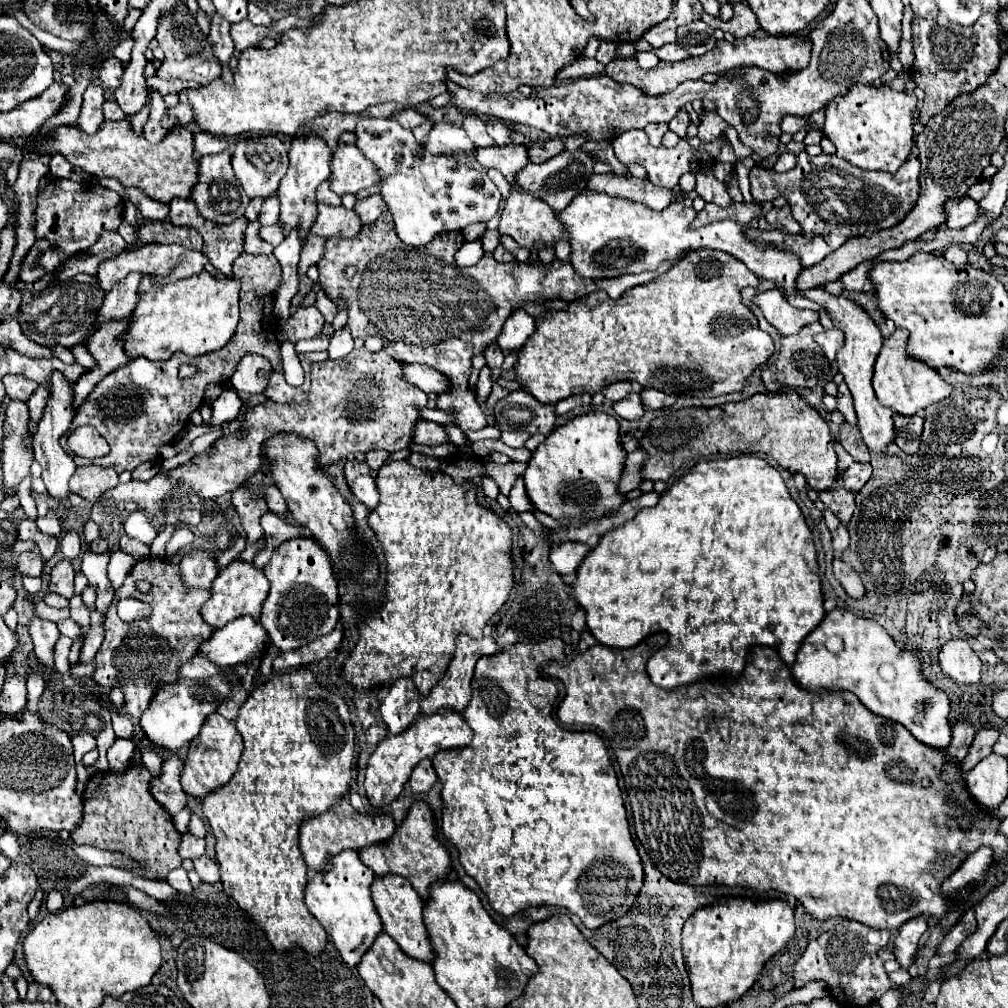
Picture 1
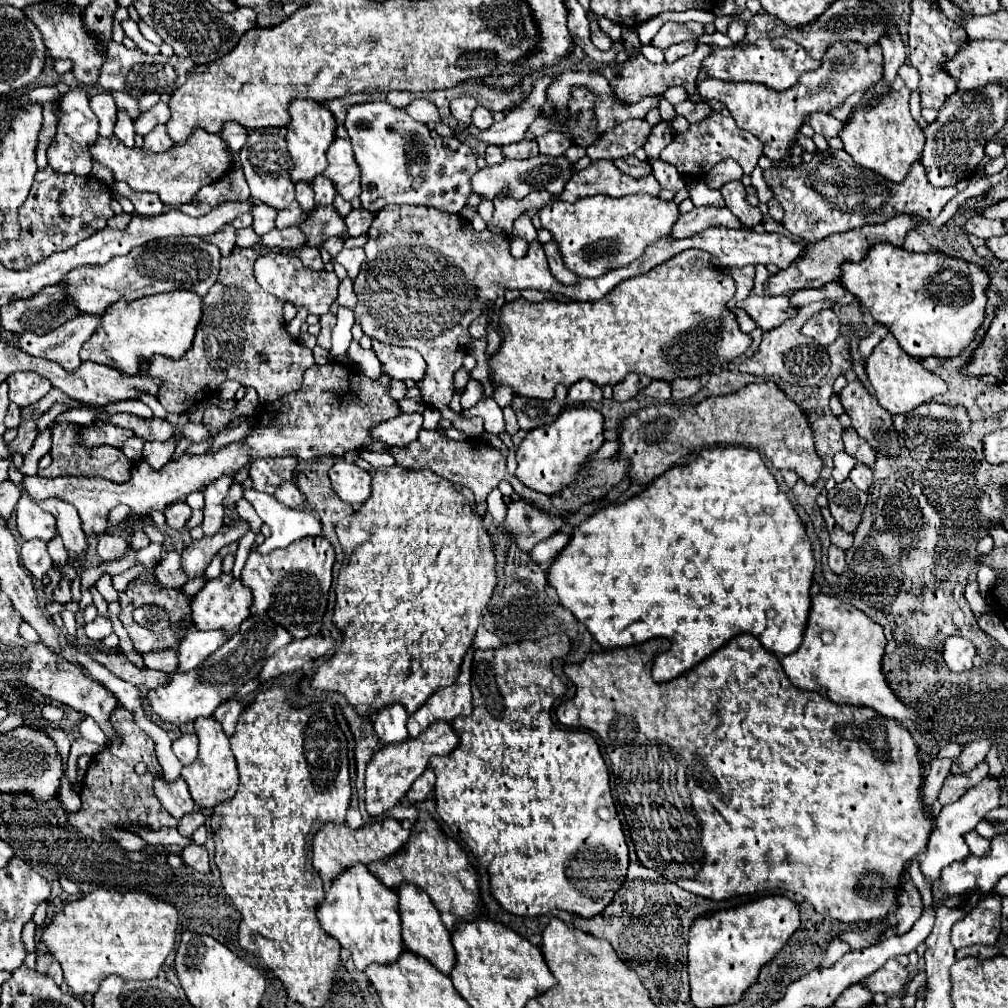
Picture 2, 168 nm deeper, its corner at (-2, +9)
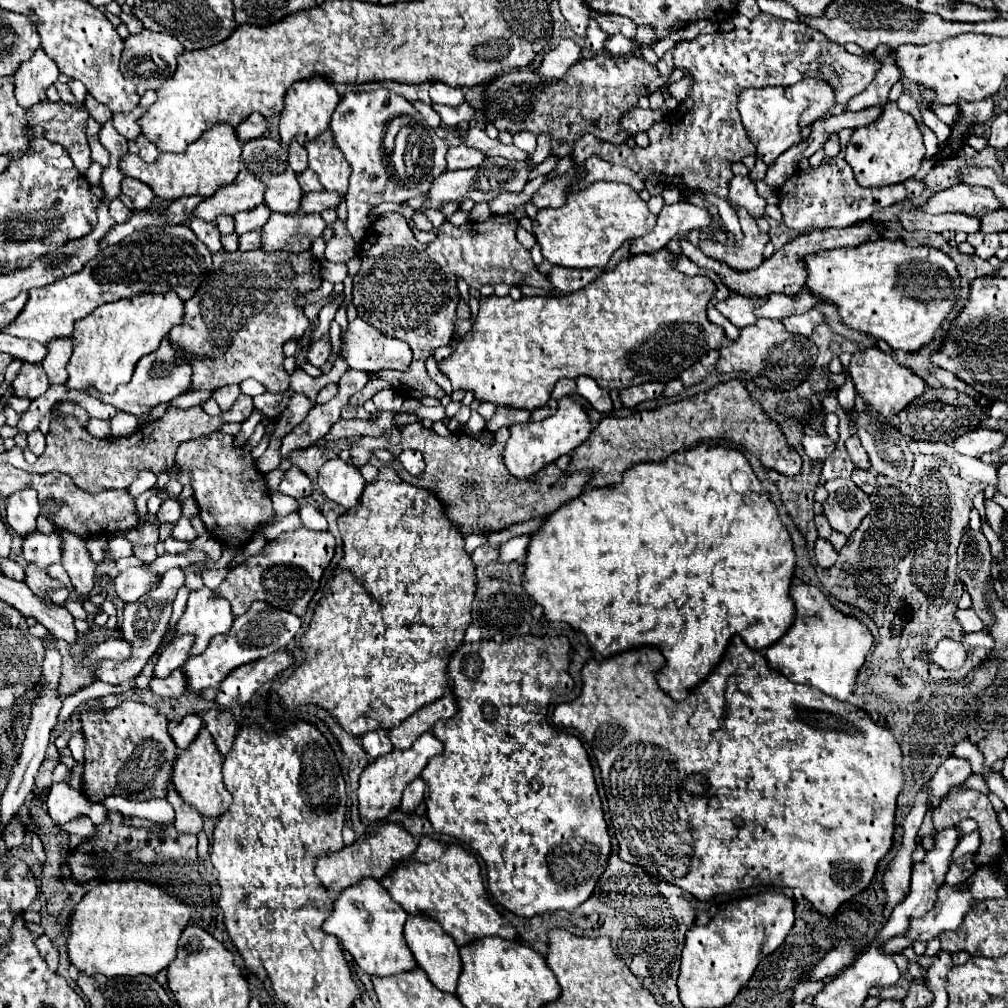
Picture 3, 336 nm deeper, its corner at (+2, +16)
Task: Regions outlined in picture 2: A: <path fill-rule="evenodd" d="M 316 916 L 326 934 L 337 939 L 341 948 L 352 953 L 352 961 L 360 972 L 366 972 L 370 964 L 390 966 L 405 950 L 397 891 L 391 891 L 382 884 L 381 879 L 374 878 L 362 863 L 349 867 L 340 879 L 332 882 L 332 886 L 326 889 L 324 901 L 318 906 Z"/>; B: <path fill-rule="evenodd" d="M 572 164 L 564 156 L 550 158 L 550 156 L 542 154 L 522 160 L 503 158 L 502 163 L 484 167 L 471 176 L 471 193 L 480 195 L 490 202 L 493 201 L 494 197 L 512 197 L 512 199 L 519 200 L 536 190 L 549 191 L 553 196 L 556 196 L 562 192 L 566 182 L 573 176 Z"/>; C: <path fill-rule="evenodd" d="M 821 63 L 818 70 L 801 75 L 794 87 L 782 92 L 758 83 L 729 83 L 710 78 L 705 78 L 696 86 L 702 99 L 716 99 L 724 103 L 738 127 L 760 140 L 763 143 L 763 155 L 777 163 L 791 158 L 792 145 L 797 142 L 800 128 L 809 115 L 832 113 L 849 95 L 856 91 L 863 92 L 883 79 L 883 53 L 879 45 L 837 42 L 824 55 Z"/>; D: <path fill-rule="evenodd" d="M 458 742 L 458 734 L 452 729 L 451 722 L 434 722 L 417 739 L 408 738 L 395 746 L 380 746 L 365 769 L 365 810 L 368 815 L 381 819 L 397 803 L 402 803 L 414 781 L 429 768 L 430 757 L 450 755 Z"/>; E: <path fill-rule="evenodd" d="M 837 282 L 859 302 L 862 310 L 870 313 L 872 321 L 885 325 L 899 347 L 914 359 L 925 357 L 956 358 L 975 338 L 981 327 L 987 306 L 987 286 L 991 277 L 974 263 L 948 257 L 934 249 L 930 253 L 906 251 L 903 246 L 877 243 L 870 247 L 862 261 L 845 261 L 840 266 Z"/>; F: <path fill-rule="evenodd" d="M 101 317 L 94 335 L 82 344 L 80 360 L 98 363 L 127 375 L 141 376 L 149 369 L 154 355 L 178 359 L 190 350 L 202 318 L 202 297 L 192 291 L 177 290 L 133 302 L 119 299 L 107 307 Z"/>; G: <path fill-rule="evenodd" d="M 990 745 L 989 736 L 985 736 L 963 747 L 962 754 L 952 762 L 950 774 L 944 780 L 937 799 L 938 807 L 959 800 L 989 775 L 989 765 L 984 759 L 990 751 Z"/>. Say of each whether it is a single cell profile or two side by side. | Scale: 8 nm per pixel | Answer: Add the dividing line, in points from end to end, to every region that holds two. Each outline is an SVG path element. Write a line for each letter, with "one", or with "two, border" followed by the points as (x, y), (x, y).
A: one
B: one
C: one
D: one
E: one
F: one
G: two, border (983, 760), (965, 773), (950, 774)

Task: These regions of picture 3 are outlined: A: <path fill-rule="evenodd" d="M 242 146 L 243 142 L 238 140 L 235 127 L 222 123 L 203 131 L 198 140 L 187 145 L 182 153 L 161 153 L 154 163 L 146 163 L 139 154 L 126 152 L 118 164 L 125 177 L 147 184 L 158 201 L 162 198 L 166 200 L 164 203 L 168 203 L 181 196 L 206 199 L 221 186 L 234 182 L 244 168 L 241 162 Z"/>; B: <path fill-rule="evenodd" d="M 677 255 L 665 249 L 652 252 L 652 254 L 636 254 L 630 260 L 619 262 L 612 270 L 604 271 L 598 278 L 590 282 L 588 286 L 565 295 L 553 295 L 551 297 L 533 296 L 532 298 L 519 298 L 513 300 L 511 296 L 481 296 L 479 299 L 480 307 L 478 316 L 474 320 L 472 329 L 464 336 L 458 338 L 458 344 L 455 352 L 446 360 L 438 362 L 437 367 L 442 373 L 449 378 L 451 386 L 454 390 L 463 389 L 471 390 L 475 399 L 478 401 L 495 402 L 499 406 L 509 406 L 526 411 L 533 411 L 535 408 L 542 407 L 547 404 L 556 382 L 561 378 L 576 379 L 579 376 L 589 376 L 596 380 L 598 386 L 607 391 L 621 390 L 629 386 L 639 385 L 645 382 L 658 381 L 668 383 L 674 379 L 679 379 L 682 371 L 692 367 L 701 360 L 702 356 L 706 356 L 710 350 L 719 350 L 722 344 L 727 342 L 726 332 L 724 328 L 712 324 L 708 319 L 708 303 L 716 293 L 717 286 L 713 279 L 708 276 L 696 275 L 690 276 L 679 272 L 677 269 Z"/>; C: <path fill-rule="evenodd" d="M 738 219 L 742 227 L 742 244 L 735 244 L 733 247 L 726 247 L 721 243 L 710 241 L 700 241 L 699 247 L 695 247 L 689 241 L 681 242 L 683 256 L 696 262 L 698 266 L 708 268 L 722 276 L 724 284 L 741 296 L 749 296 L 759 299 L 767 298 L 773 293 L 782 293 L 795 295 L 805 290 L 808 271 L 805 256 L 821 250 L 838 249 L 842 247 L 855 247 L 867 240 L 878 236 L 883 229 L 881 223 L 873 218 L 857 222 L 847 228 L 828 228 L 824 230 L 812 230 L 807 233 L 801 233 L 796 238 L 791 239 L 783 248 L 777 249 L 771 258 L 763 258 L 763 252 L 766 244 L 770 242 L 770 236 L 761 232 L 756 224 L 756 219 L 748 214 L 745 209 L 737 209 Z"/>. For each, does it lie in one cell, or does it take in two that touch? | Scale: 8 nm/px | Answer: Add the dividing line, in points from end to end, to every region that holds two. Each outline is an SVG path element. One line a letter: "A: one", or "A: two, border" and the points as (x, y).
A: one
B: one
C: two, border (699, 247), (709, 257), (714, 257), (742, 271), (748, 271), (764, 260)

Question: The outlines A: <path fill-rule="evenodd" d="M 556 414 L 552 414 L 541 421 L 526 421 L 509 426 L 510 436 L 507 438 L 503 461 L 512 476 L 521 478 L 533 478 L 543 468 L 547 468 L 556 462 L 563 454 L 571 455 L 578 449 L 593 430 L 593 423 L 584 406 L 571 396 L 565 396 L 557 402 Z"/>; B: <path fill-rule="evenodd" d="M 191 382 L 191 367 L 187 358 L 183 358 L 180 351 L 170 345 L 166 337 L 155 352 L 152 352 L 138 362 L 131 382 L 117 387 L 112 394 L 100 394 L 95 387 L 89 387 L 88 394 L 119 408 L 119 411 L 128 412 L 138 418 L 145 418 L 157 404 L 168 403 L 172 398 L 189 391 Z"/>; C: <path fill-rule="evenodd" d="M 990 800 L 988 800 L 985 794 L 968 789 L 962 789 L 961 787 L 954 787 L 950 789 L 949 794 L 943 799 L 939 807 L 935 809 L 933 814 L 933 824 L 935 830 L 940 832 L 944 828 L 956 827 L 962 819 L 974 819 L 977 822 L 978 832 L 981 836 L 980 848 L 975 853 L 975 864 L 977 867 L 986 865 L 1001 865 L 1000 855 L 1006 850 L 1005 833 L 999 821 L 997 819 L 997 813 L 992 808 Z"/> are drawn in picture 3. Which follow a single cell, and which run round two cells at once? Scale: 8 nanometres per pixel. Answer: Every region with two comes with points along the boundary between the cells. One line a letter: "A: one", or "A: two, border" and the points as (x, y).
A: one
B: one
C: one

